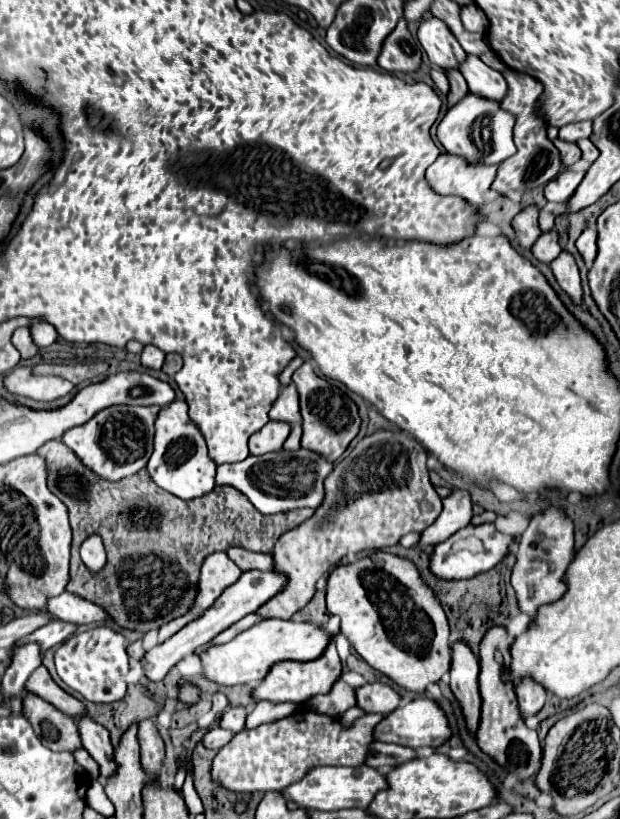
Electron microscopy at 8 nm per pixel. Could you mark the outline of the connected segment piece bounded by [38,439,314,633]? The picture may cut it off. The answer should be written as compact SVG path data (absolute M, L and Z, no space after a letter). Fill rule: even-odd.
M60 439L46 441L44 447L38 449L38 455L44 455L46 459L48 489L68 507L70 519L72 519L74 539L72 539L72 559L70 559L70 581L66 585L66 591L76 593L88 601L94 601L96 605L102 605L120 627L142 631L142 633L160 629L164 623L192 609L192 601L196 601L196 591L198 591L198 577L200 577L198 569L206 553L226 551L230 547L244 547L250 551L272 553L282 533L304 523L304 519L312 517L314 513L314 509L292 509L288 513L280 513L280 515L276 513L272 517L264 517L248 501L248 497L244 497L244 493L232 489L230 485L216 487L212 493L200 499L184 501L160 489L148 477L146 469L142 469L140 473L134 473L132 477L124 477L116 483L110 483L94 475L88 467L84 467L82 461ZM92 533L102 535L106 543L106 551L108 551L108 563L100 573L90 573L78 555L82 541Z

